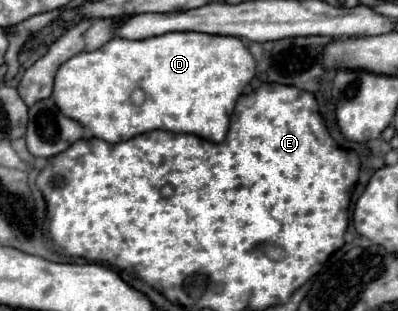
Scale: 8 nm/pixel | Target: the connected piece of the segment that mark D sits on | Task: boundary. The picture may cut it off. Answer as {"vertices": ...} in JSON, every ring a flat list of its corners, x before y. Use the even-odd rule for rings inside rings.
{"vertices":[[170,32,136,42,112,38,98,50,66,60,56,72,52,98,66,118,80,122,94,138,110,144,152,130,186,132,222,142,234,104,254,74,252,54,242,40,232,36],[138,89,144,90,146,100]]}

